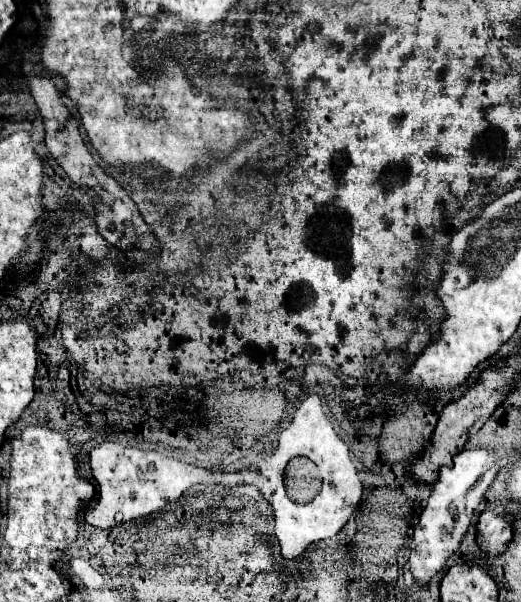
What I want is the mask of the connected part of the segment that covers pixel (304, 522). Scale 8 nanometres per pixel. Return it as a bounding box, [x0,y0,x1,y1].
[237,393,363,559]

